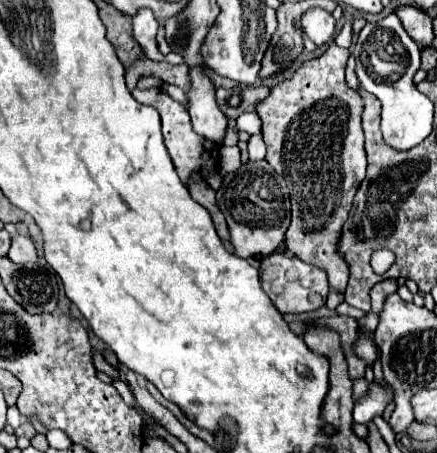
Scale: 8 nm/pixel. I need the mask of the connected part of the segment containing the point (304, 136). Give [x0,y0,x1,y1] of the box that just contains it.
[256,44,366,294]

